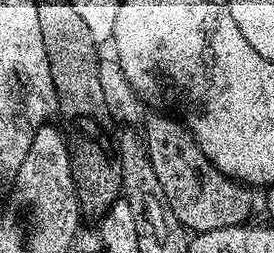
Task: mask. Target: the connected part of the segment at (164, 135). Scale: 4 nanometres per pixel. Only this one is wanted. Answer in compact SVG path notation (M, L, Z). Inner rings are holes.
M146 115L143 116L142 138L148 149L150 165L154 165L154 173L162 184L162 193L166 193L166 201L182 226L189 232L199 233L245 224L252 213L253 192L245 184L228 179L219 171L208 160L206 153L202 153L191 130L179 118Z

